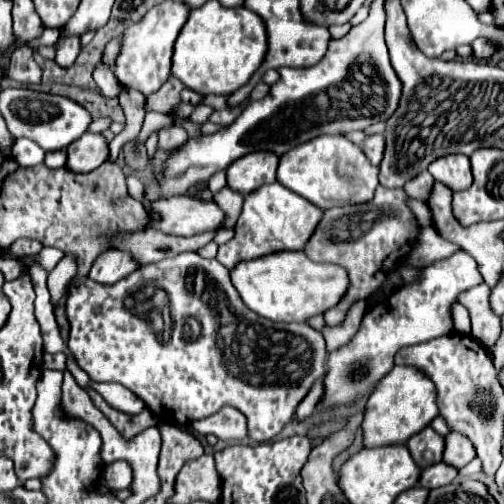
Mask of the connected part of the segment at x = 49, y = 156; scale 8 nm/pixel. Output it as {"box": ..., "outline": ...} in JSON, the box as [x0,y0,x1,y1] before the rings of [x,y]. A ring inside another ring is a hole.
{"box":[43,150,65,168],"outline":[[[65,150],[47,152],[43,164],[45,164],[45,166],[51,166],[51,168],[61,168],[61,166],[65,166]]]}

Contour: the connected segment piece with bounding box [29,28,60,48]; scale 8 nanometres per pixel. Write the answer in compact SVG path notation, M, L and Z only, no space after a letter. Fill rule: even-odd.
M44 28L42 36L37 38L37 40L33 40L33 42L31 42L29 46L31 46L31 48L37 48L37 46L53 45L59 39L59 36L60 36L59 29Z

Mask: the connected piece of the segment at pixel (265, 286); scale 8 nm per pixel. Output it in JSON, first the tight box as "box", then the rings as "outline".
{"box":[231,250,349,322],"outline":[[[289,250],[239,262],[231,270],[231,278],[245,306],[271,322],[307,322],[313,316],[323,316],[325,310],[337,306],[337,302],[345,296],[345,290],[349,290],[349,276],[345,268],[313,262],[305,252]]]}

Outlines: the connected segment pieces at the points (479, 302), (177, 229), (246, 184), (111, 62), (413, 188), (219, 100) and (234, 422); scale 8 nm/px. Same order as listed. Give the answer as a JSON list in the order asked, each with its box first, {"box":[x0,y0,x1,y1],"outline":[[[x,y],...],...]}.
[{"box":[457,284,501,348],"outline":[[[479,284],[473,290],[465,290],[457,300],[469,310],[471,338],[485,348],[491,348],[501,334],[501,318],[493,314],[489,306],[489,286]]]},{"box":[149,196,225,236],"outline":[[[173,196],[155,200],[151,210],[161,214],[161,222],[155,224],[149,220],[149,226],[177,236],[195,236],[207,230],[219,230],[225,220],[225,212],[217,206],[215,200],[201,202],[191,196]]]},{"box":[227,152,277,196],"outline":[[[251,152],[227,168],[227,186],[247,196],[249,192],[275,182],[277,156],[273,152]]]},{"box":[103,36,121,68],"outline":[[[121,36],[113,38],[113,40],[105,46],[105,52],[103,52],[103,62],[105,62],[109,68],[113,68],[113,66],[115,66],[115,60],[117,60],[119,50],[121,50]]]},{"box":[405,172,435,202],"outline":[[[421,172],[419,176],[405,184],[405,192],[415,200],[425,202],[425,198],[429,198],[429,190],[433,190],[433,182],[435,178],[429,172]]]},{"box":[198,95,227,110],"outline":[[[207,95],[203,97],[203,100],[199,102],[198,105],[208,105],[215,110],[220,110],[226,107],[227,97],[226,96],[216,96],[216,95]]]},{"box":[193,406,247,440],"outline":[[[223,406],[219,410],[219,414],[213,414],[209,418],[193,422],[193,428],[201,436],[215,434],[221,440],[243,440],[243,438],[247,438],[245,416],[239,410],[233,410],[233,406]]]}]

